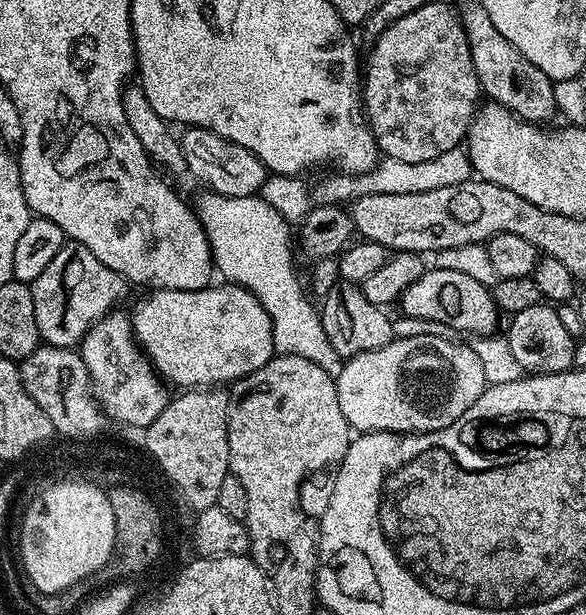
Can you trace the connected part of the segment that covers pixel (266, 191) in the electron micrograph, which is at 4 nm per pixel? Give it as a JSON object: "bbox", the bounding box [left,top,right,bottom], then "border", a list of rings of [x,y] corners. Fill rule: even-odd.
{"bbox":[260,147,471,223],"border":[[[453,147],[446,153],[434,157],[432,161],[406,162],[384,157],[379,160],[376,167],[364,174],[334,173],[330,179],[322,180],[315,187],[312,193],[314,200],[309,189],[302,183],[303,180],[299,176],[291,175],[271,174],[267,176],[260,195],[280,212],[287,222],[296,223],[305,218],[314,201],[317,204],[342,205],[359,199],[360,196],[372,196],[378,193],[424,193],[431,189],[442,189],[447,185],[463,183],[471,177],[470,156],[465,148]]]}

